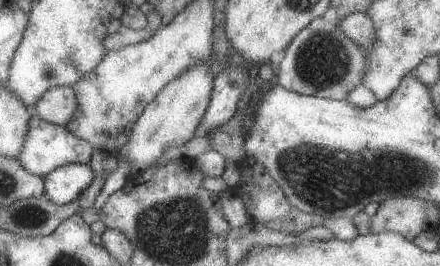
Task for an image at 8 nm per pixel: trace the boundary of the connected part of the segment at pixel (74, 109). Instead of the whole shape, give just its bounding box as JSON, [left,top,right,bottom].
[33,86,79,126]

